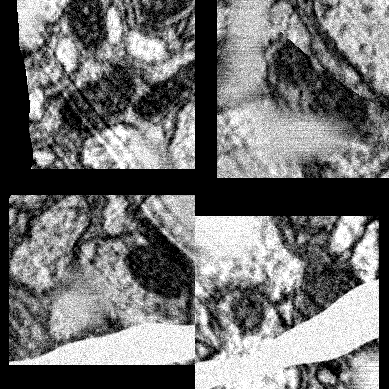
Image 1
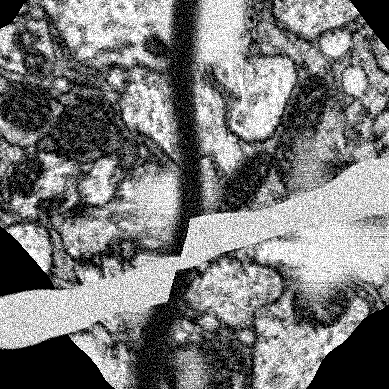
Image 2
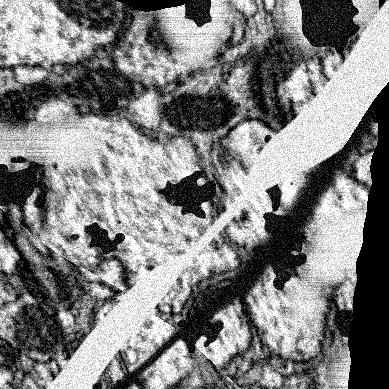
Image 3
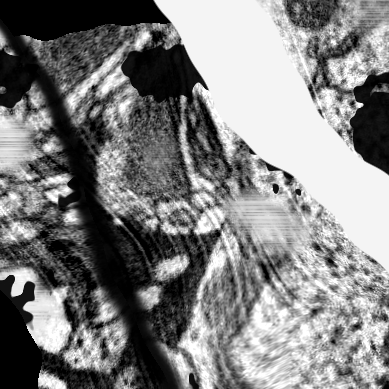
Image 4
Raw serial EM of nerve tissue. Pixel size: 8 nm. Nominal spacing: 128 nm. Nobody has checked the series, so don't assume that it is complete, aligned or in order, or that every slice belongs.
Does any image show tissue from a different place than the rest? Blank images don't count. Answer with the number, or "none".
4

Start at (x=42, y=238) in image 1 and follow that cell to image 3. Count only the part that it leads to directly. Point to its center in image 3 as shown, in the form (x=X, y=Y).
(x=287, y=313)

